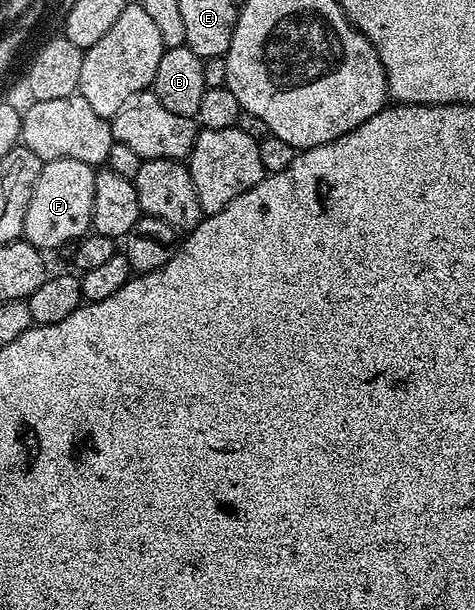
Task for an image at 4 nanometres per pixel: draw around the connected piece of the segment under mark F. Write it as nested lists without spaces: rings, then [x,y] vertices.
[[[51,160],[44,163],[39,172],[39,180],[35,180],[35,188],[31,192],[31,204],[27,204],[27,220],[23,220],[24,241],[30,242],[42,252],[57,252],[61,245],[68,242],[76,243],[90,233],[93,225],[94,200],[94,167],[83,164],[83,160]]]

